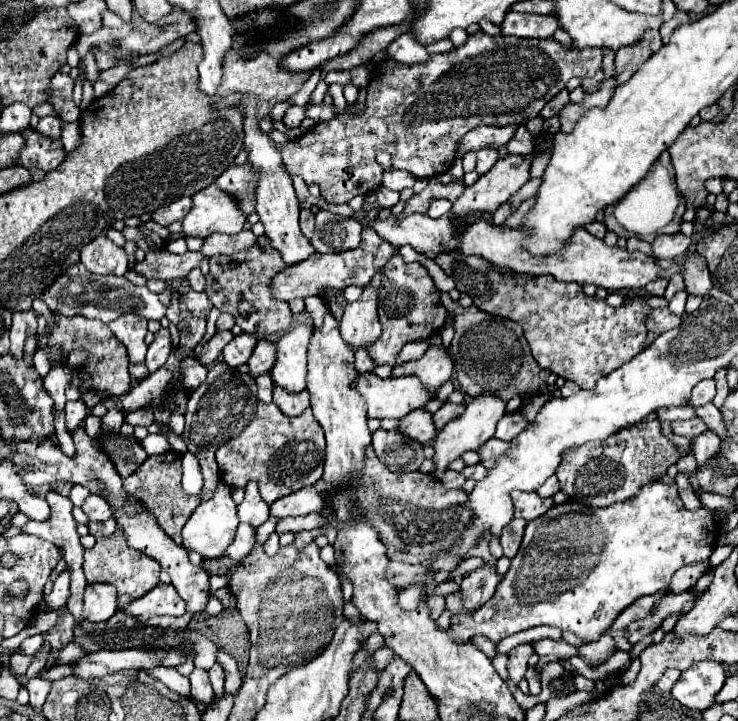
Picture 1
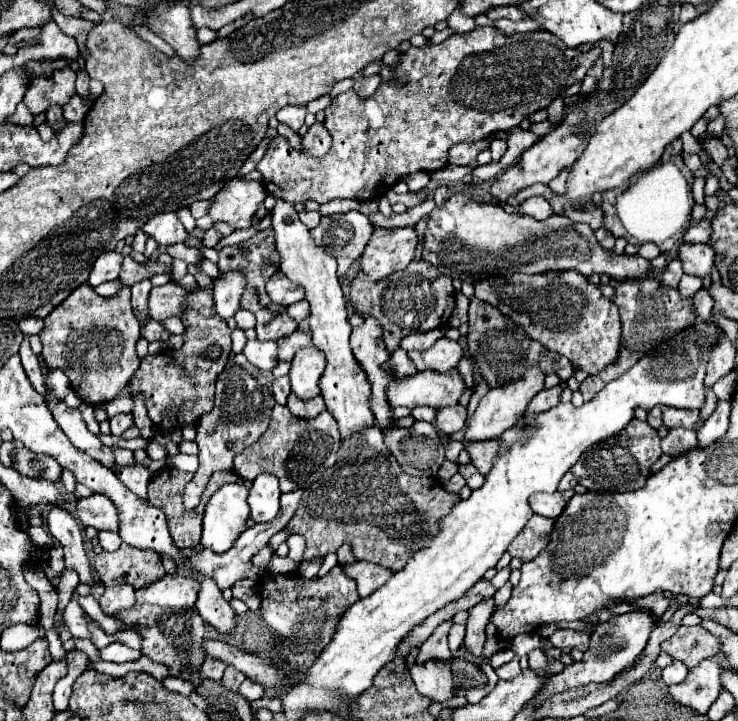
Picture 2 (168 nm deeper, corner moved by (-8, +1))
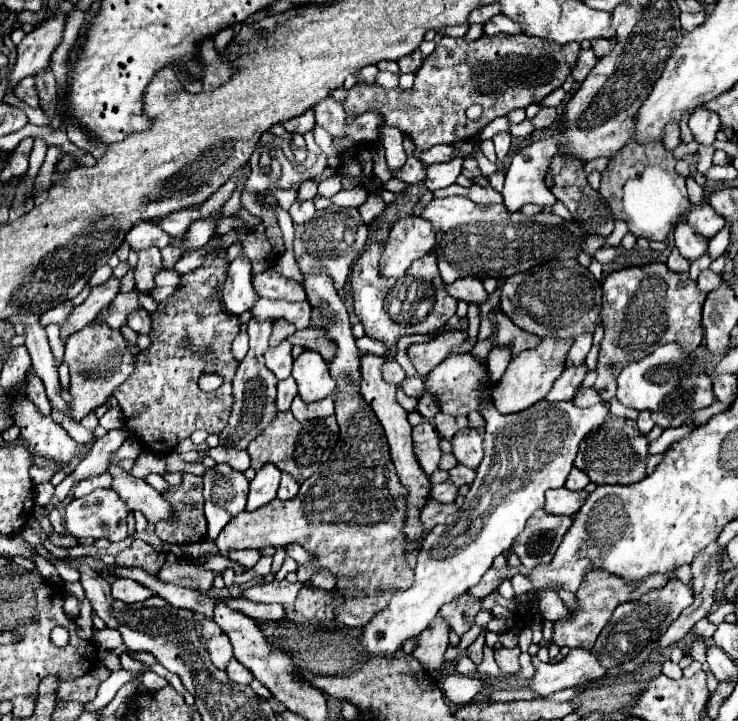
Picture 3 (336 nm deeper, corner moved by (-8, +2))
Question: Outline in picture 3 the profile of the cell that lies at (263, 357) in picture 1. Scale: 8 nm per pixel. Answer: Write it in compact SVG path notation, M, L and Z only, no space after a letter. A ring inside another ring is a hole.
M302 329L302 331L296 331L288 337L288 343L290 345L302 345L304 349L312 349L312 351L318 351L326 361L330 361L330 357L334 357L334 345L330 345L330 341L326 341L322 329Z

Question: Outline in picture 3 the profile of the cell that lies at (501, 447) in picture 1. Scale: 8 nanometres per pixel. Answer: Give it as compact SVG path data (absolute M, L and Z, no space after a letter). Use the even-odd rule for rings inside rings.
M462 429L462 433L456 433L452 437L452 453L458 459L458 463L478 469L478 465L484 459L484 429Z

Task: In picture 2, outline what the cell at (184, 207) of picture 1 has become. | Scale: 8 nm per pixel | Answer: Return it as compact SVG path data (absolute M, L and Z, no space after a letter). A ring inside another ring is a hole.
M174 212L170 214L158 214L154 218L150 218L150 222L146 222L142 226L144 234L154 238L160 246L172 246L178 242L184 242L188 232L184 230L182 222L178 220L178 216Z

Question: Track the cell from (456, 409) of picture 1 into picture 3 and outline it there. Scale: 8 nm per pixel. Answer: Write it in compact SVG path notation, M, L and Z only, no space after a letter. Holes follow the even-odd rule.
M438 413L434 417L434 427L444 439L452 439L460 429L468 427L466 415L448 415L448 413Z

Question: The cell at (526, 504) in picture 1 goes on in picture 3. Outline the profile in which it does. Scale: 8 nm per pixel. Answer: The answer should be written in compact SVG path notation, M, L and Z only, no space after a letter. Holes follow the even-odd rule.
M566 487L546 491L544 511L552 515L574 515L580 509L586 495L588 495L586 491L570 491Z

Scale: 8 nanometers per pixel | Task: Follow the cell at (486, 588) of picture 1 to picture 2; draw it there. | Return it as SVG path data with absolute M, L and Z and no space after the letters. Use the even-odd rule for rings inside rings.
M486 598L480 604L476 604L470 610L470 618L466 622L466 638L464 638L464 646L470 650L470 654L474 656L482 656L482 648L484 648L484 640L486 640L486 624L494 612L494 600Z

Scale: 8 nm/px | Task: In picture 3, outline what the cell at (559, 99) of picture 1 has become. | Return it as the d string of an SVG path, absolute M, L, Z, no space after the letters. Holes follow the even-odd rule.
M542 107L538 115L532 119L532 123L536 129L548 129L556 123L556 119L558 119L558 111L554 107Z

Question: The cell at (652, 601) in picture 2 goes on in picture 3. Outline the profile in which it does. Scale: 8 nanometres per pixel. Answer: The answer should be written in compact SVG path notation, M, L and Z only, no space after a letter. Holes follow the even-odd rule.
M590 569L590 573L586 573L586 581L582 581L582 589L578 589L578 593L576 593L580 607L574 611L574 615L570 619L554 623L554 637L552 637L552 641L558 647L592 649L596 637L600 635L600 631L604 629L604 625L610 619L612 611L620 603L636 601L648 591L662 589L666 583L668 583L666 577L648 577L646 581L638 581L638 585L626 585L626 581L618 581L618 577L614 577L610 573L602 573L602 569Z

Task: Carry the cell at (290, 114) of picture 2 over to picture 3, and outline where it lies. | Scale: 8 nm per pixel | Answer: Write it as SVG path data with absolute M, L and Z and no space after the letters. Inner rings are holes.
M308 109L308 111L304 111L302 115L296 115L296 117L288 119L288 121L282 121L282 127L284 127L288 133L296 131L296 133L302 133L302 135L304 135L306 131L310 131L310 129L314 127L314 111Z

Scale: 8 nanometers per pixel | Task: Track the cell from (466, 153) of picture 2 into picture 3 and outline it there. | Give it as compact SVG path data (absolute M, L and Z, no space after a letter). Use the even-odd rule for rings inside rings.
M436 145L434 149L422 153L422 161L426 165L434 165L434 163L446 163L454 157L454 147L452 145Z

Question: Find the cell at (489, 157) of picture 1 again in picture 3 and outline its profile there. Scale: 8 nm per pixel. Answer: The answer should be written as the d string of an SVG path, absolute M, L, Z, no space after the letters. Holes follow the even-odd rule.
M498 133L498 135L494 135L492 137L492 141L494 141L494 147L496 147L496 155L498 155L498 159L502 161L506 155L508 155L508 151L510 151L510 133Z

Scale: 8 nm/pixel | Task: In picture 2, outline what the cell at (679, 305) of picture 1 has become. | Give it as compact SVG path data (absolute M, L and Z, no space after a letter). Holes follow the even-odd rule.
M684 274L682 280L680 280L680 286L678 286L678 290L680 290L682 296L692 296L692 294L696 294L700 288L702 288L702 278L694 278L694 276L690 276L690 274Z

